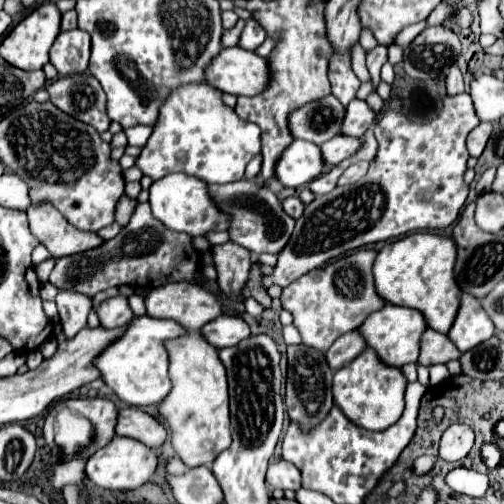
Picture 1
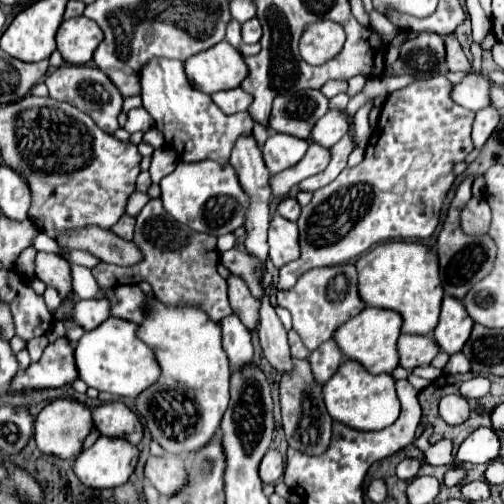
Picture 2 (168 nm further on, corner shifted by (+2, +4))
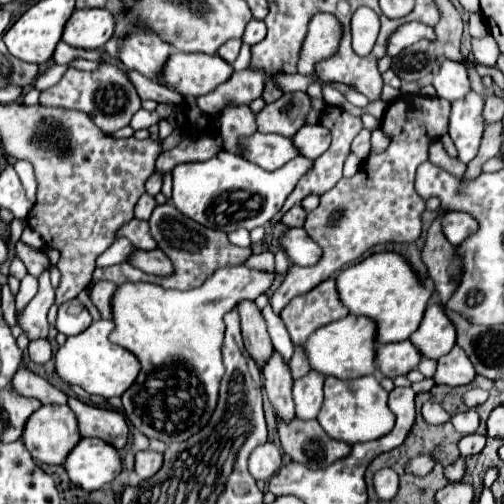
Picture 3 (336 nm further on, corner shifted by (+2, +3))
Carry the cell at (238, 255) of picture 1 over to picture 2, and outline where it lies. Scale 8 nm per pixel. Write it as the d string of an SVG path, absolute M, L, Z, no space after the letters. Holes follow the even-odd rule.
M231 275L229 281L229 301L231 301L231 309L233 313L243 321L243 325L249 329L249 331L255 331L257 329L257 317L259 317L259 299L255 299L251 295L251 291L247 289L247 285L237 277L237 275Z

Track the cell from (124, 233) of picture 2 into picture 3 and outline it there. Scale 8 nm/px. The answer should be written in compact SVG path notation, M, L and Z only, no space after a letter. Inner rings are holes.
M129 220L125 226L121 226L115 234L115 238L127 238L135 248L141 250L153 250L153 238L149 238L149 224L145 220Z

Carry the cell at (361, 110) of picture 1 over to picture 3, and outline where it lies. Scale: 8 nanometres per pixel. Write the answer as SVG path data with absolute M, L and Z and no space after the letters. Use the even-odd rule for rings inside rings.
M307 124L293 136L293 142L303 156L315 160L331 146L331 132L323 124Z

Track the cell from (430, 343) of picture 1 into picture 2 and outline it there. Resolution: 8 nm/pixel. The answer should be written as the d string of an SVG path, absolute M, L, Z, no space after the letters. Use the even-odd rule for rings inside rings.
M401 335L397 339L397 353L399 365L407 371L413 371L415 367L429 365L431 359L439 353L439 347L431 337L425 335Z

